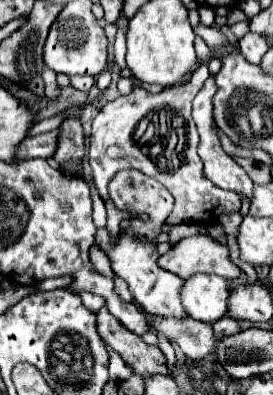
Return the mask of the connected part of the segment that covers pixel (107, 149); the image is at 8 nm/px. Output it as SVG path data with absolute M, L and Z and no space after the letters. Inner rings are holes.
M199 36L194 41L197 56L203 60L194 77L182 87L170 87L158 95L152 95L144 89L134 89L126 97L118 97L112 103L106 103L98 117L92 123L90 135L90 167L94 173L96 189L108 209L116 209L108 197L110 179L122 169L138 169L148 177L160 181L174 197L174 209L168 215L168 225L180 223L214 223L208 219L220 217L224 213L234 213L240 209L236 193L216 189L202 173L200 157L196 157L196 125L192 121L192 99L210 77L208 69L211 51ZM148 159L152 165L148 165Z

